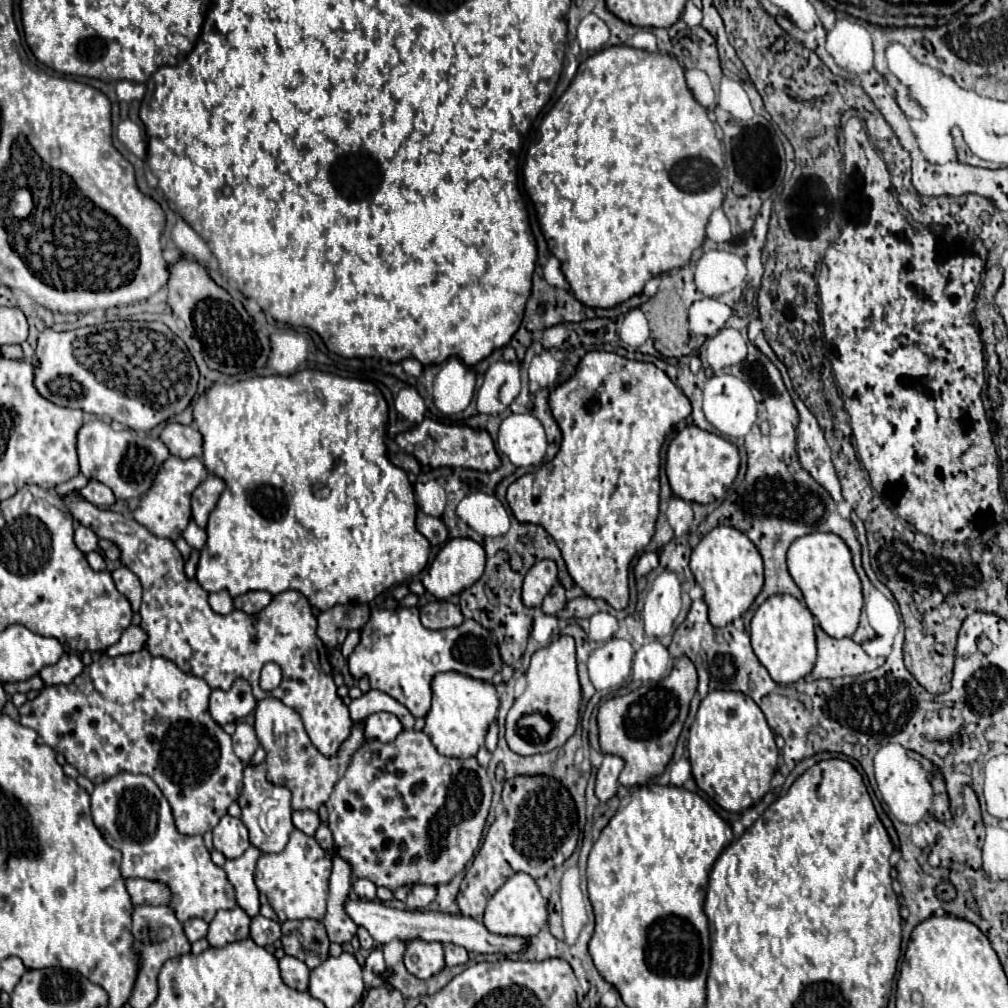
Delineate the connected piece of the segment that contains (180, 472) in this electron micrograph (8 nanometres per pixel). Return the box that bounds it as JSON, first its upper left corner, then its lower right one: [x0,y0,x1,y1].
[133,455,207,541]

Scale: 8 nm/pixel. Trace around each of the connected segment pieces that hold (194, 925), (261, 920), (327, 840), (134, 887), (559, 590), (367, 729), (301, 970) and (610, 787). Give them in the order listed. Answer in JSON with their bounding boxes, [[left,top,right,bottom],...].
[[183,919,209,943],[251,915,281,947],[315,823,333,851],[125,879,169,905],[541,583,567,615],[363,713,403,743],[279,955,311,991],[595,755,623,801]]

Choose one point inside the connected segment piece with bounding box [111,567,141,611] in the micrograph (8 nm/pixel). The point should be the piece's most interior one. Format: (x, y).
(128, 583)

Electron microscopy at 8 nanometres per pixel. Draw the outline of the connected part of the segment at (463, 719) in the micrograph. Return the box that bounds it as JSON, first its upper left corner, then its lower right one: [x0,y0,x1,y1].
[423,673,499,757]

